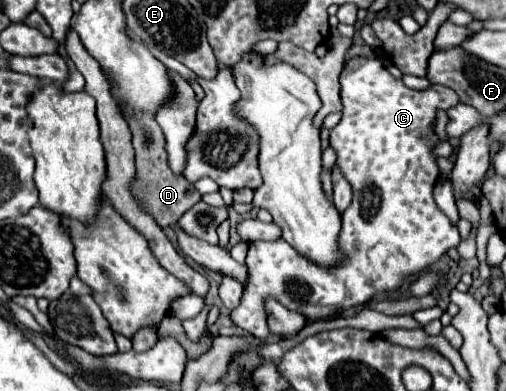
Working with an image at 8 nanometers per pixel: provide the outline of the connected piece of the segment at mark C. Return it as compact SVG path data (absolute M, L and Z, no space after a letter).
M352 57L346 61L340 75L340 97L342 97L342 119L330 131L330 145L336 149L336 163L344 177L352 185L354 199L342 213L342 235L340 245L350 257L346 263L334 269L320 269L302 255L298 255L284 239L280 241L252 241L246 257L248 265L248 287L244 289L240 307L232 311L232 321L256 337L268 335L264 299L274 297L292 311L300 311L308 319L322 319L342 309L370 301L376 293L390 293L402 287L408 275L420 273L438 261L450 247L460 243L460 233L452 227L450 219L438 209L432 199L432 189L440 175L436 155L432 149L440 143L434 133L434 119L440 109L450 109L458 103L458 95L442 85L432 85L424 91L410 89L402 79L394 79L382 65L380 59Z

